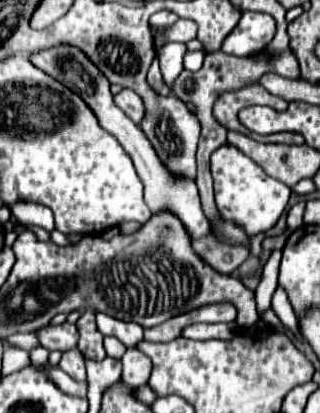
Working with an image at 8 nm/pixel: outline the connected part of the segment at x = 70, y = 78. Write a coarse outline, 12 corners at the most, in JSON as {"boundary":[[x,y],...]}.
{"boundary":[[76,46],[28,60],[76,92],[134,162],[152,212],[208,232],[198,188],[166,174],[146,134],[114,106],[110,82]]}

